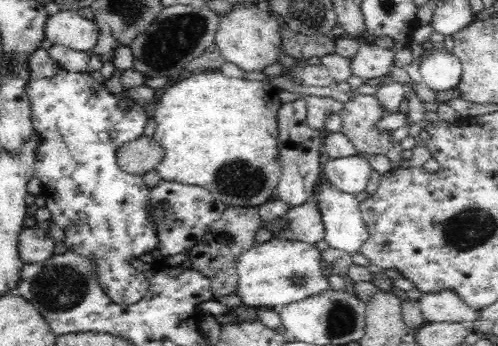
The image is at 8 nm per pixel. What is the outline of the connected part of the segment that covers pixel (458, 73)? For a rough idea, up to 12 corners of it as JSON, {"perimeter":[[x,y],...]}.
{"perimeter":[[443,44],[426,51],[419,65],[434,94],[456,89],[461,61]]}

